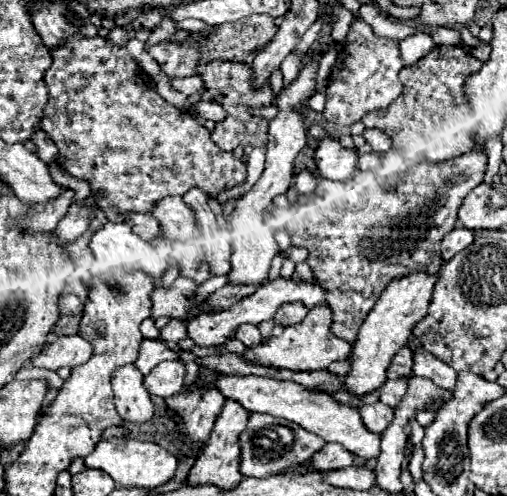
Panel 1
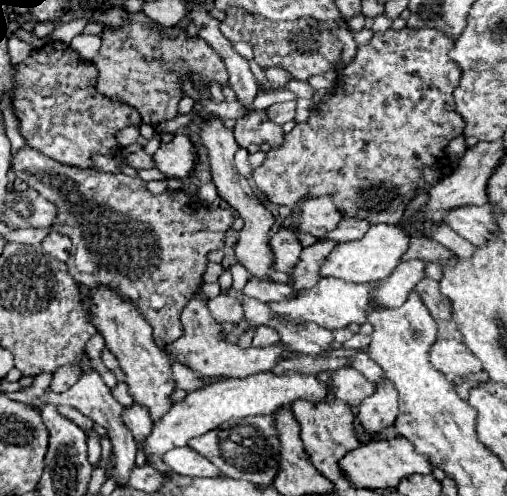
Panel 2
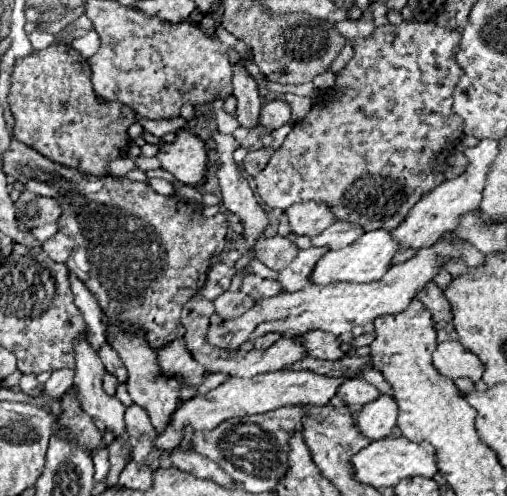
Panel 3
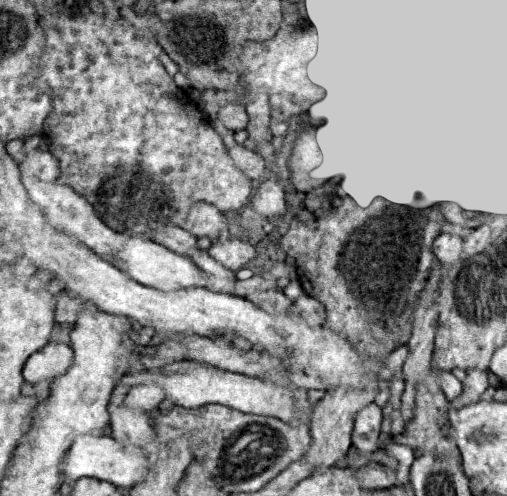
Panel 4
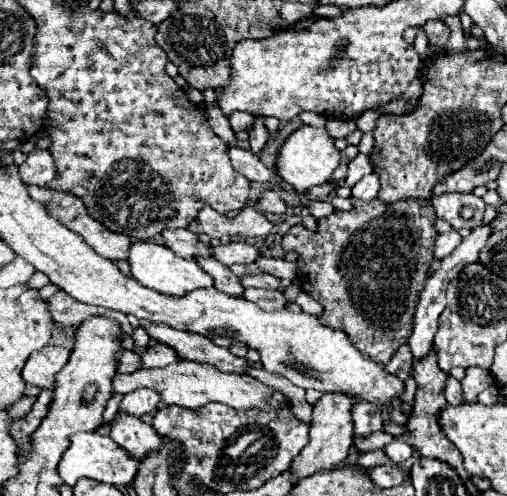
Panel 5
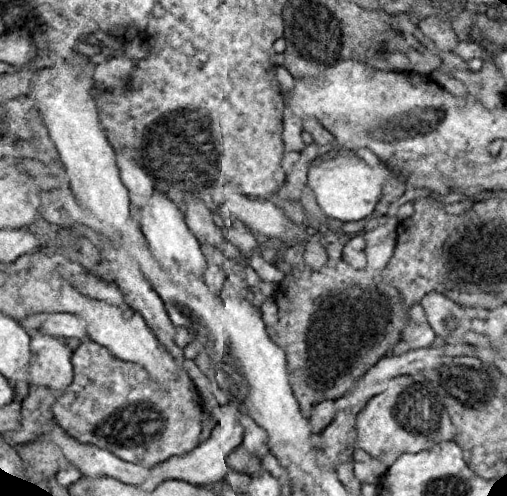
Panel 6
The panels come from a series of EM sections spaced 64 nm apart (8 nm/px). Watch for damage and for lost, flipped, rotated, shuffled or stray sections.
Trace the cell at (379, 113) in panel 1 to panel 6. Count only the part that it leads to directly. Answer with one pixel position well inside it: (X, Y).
(500, 238)

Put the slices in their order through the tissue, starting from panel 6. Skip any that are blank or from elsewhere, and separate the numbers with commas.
6, 5, 4, 3, 2, 1

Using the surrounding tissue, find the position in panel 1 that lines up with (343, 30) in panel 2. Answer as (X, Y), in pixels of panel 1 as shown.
(158, 32)

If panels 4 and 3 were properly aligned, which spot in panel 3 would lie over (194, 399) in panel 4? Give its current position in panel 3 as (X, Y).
(312, 399)

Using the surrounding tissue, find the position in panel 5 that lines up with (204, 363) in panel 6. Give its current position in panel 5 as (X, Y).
(269, 364)

